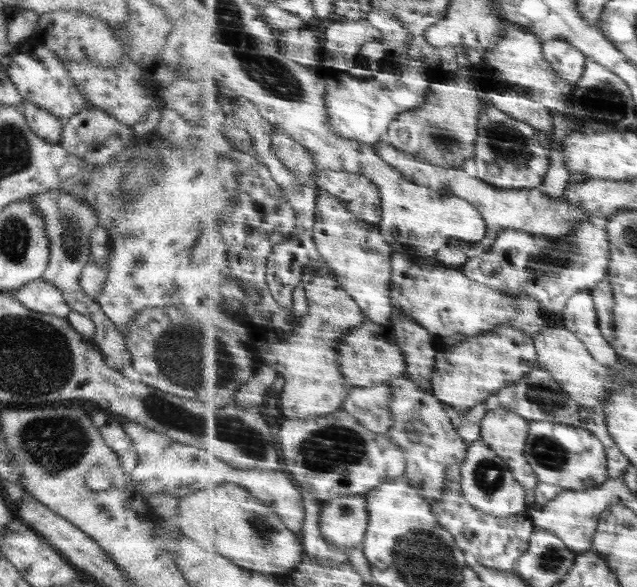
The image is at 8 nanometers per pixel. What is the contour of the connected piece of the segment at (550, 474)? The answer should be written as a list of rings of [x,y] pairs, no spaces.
[[[532,421],[526,456],[544,483],[561,485],[571,490],[593,491],[610,480],[606,445],[596,433],[577,426]]]

